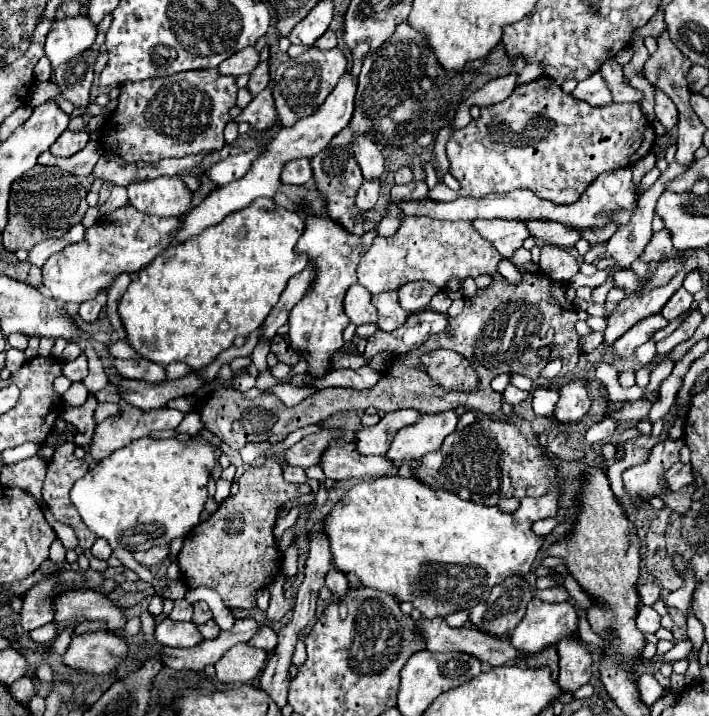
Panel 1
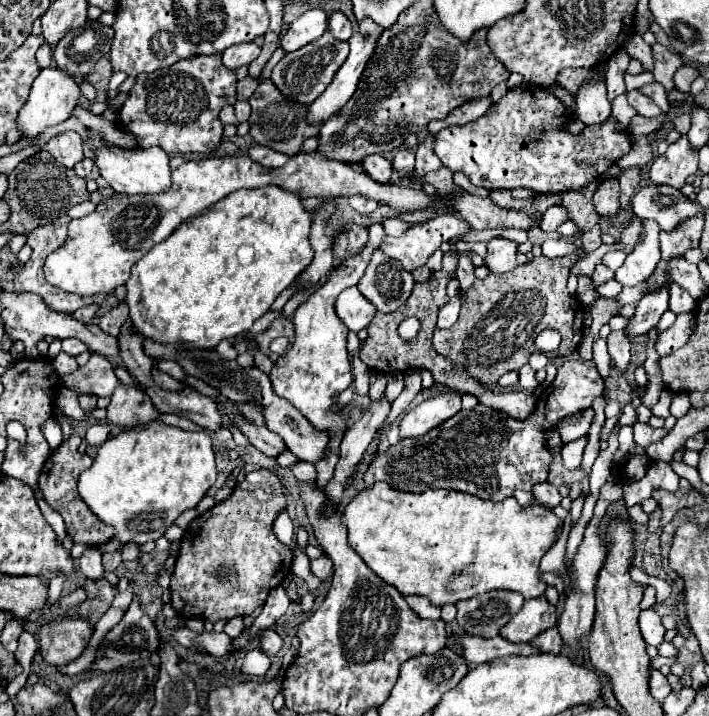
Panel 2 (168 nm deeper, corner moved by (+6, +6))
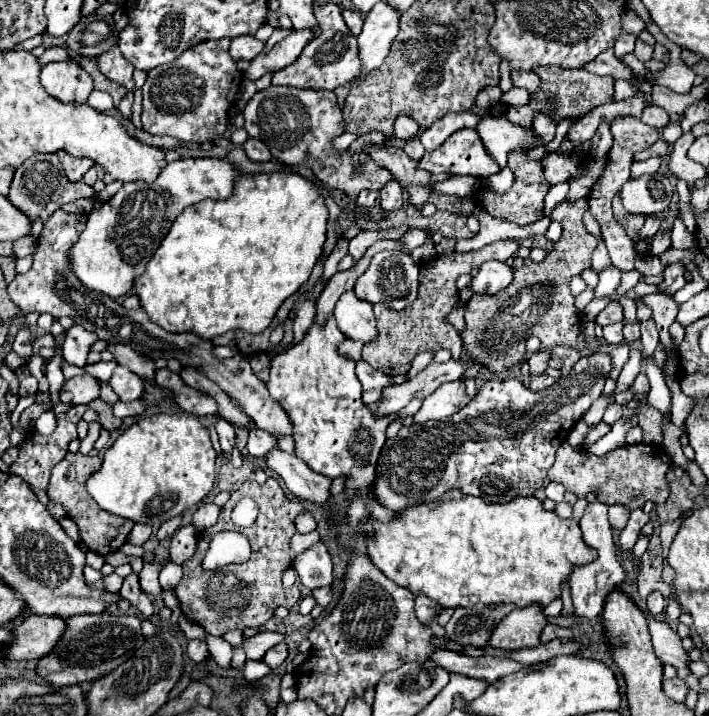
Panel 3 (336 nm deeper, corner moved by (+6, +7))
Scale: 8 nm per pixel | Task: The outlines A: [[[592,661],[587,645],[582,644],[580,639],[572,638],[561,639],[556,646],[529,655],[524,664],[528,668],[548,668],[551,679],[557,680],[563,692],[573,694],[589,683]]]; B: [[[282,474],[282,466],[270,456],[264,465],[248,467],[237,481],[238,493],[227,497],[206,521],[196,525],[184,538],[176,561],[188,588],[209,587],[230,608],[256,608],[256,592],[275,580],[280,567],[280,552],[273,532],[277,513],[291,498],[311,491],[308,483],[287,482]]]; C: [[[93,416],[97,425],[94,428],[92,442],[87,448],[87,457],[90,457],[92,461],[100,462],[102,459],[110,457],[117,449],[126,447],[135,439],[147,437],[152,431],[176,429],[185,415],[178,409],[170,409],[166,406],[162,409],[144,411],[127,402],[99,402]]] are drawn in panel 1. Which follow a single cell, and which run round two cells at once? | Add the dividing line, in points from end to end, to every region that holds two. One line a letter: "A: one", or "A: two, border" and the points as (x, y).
A: two, border (556, 646), (558, 656), (557, 679)
B: one
C: two, border (120, 403), (120, 412), (118, 414), (108, 416), (96, 423)

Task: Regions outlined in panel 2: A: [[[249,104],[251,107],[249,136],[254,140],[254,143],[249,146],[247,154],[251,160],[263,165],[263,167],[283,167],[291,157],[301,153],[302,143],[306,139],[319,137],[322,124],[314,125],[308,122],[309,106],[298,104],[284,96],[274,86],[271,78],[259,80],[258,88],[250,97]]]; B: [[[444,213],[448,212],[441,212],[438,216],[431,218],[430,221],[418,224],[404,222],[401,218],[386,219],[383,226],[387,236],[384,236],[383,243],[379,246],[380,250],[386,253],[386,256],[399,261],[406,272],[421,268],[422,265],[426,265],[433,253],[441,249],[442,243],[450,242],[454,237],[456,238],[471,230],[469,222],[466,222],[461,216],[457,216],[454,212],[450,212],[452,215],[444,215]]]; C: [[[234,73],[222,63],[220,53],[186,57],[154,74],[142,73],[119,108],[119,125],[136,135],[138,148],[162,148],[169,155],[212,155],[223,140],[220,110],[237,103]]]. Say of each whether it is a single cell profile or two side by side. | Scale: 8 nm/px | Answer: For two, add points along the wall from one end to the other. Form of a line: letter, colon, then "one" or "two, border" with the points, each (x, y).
A: two, border (254, 142), (269, 146), (290, 157)
B: two, border (411, 224), (401, 235), (387, 236)
C: one

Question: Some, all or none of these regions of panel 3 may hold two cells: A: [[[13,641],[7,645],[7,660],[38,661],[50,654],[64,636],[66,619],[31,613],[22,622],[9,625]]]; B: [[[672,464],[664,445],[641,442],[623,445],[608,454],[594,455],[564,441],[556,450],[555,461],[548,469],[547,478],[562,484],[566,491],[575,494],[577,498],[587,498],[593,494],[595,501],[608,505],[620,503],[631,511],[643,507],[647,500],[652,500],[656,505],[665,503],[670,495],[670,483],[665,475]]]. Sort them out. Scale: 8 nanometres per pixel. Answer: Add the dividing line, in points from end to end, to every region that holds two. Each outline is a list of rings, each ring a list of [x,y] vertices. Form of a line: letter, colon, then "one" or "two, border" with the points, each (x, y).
A: one
B: one

